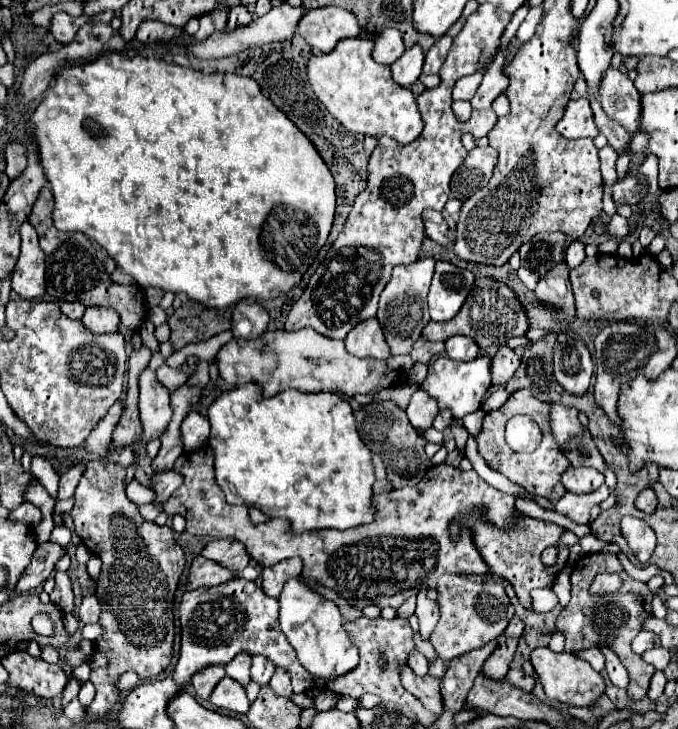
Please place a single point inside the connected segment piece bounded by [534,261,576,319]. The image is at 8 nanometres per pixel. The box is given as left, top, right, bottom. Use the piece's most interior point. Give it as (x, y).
(554, 288)

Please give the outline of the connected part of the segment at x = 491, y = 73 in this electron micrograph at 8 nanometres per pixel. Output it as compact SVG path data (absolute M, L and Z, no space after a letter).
M506 45L498 51L496 59L488 67L488 71L484 73L484 79L482 79L476 95L470 99L474 109L488 109L492 105L492 101L508 89L508 75L504 69L508 55L510 55L510 47Z

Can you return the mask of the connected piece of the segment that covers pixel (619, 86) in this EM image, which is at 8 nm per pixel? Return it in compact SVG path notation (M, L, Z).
M608 67L608 71L602 75L598 97L604 111L612 119L618 119L618 123L622 123L630 135L638 131L640 93L622 71Z

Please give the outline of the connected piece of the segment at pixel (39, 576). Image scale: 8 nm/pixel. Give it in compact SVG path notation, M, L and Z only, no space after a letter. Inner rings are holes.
M56 543L38 545L30 565L24 569L22 579L16 585L16 593L20 595L20 593L26 593L26 591L42 585L50 577L50 573L54 571L54 565L62 557L62 553L64 553L64 547L60 547Z

